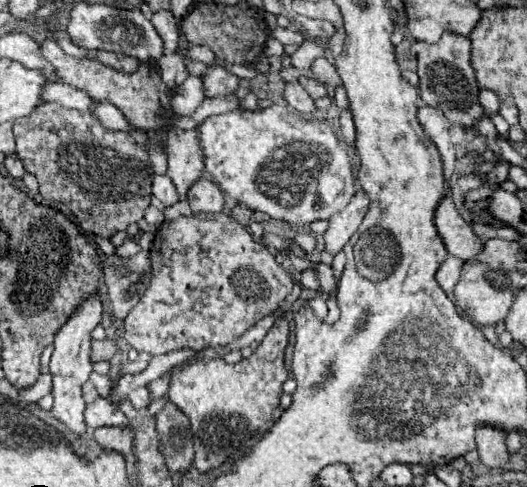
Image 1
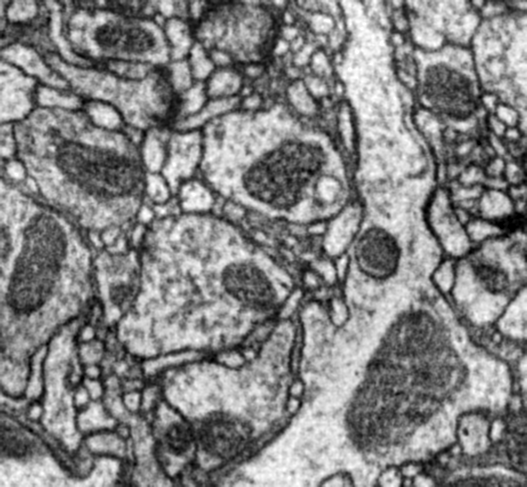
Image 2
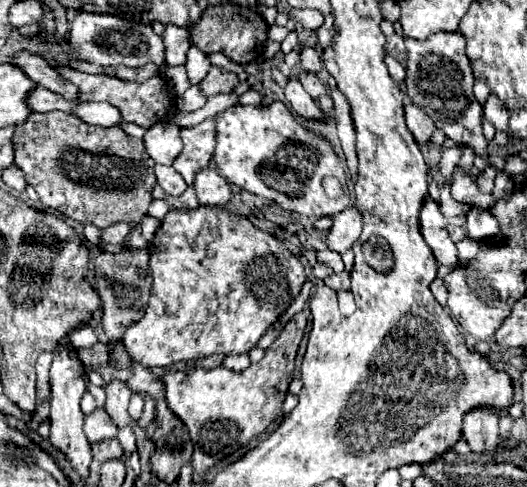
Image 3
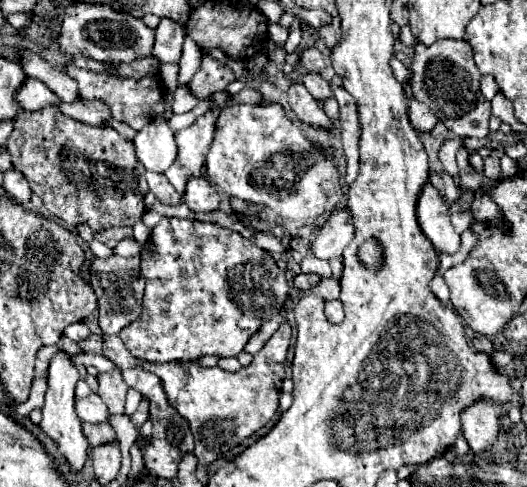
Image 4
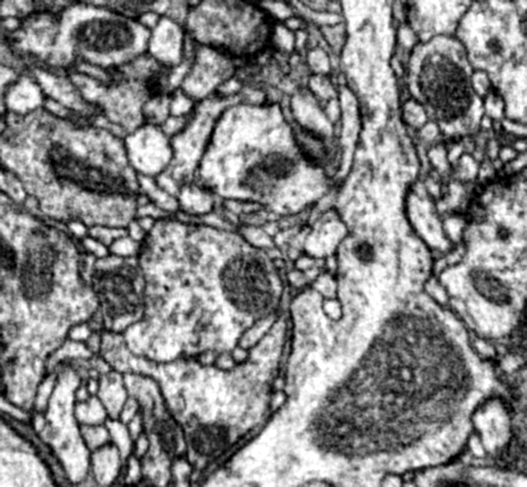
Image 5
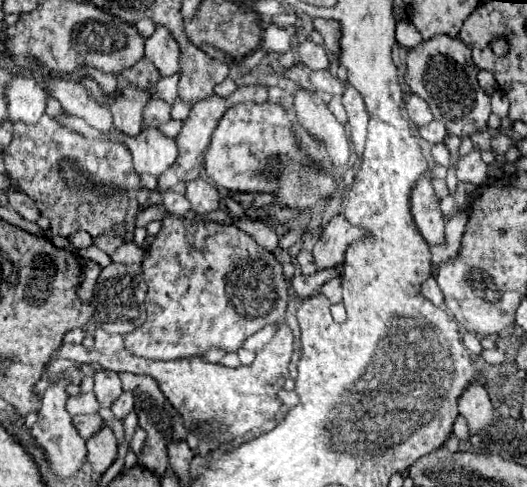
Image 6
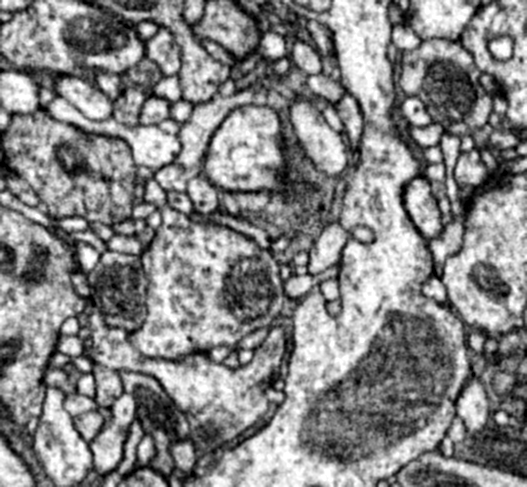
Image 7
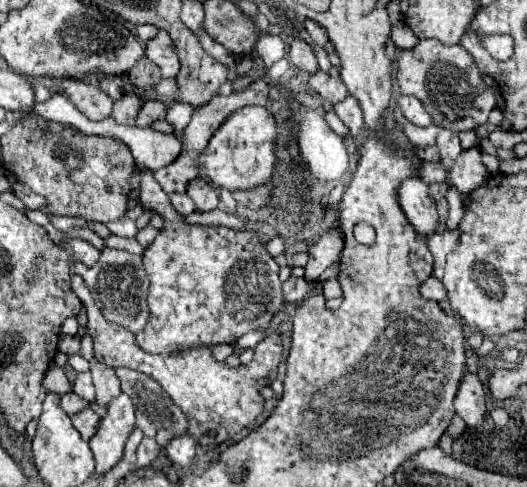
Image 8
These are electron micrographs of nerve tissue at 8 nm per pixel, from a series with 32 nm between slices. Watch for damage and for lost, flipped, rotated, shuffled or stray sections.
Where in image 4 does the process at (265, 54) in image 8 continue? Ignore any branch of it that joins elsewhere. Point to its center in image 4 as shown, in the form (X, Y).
(279, 34)

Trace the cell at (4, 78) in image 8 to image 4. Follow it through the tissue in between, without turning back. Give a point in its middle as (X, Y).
(35, 96)

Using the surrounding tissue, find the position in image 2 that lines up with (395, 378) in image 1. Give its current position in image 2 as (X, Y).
(394, 379)

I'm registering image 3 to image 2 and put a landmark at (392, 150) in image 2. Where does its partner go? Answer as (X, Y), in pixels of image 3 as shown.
(388, 154)

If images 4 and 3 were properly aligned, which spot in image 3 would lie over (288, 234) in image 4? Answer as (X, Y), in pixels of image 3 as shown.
(300, 227)

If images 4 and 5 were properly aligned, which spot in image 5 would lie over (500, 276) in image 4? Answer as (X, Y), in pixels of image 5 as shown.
(497, 279)

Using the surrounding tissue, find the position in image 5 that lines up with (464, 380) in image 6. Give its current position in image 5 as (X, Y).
(477, 389)

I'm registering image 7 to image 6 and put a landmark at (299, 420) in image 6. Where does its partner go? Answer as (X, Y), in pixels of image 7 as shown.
(288, 419)

